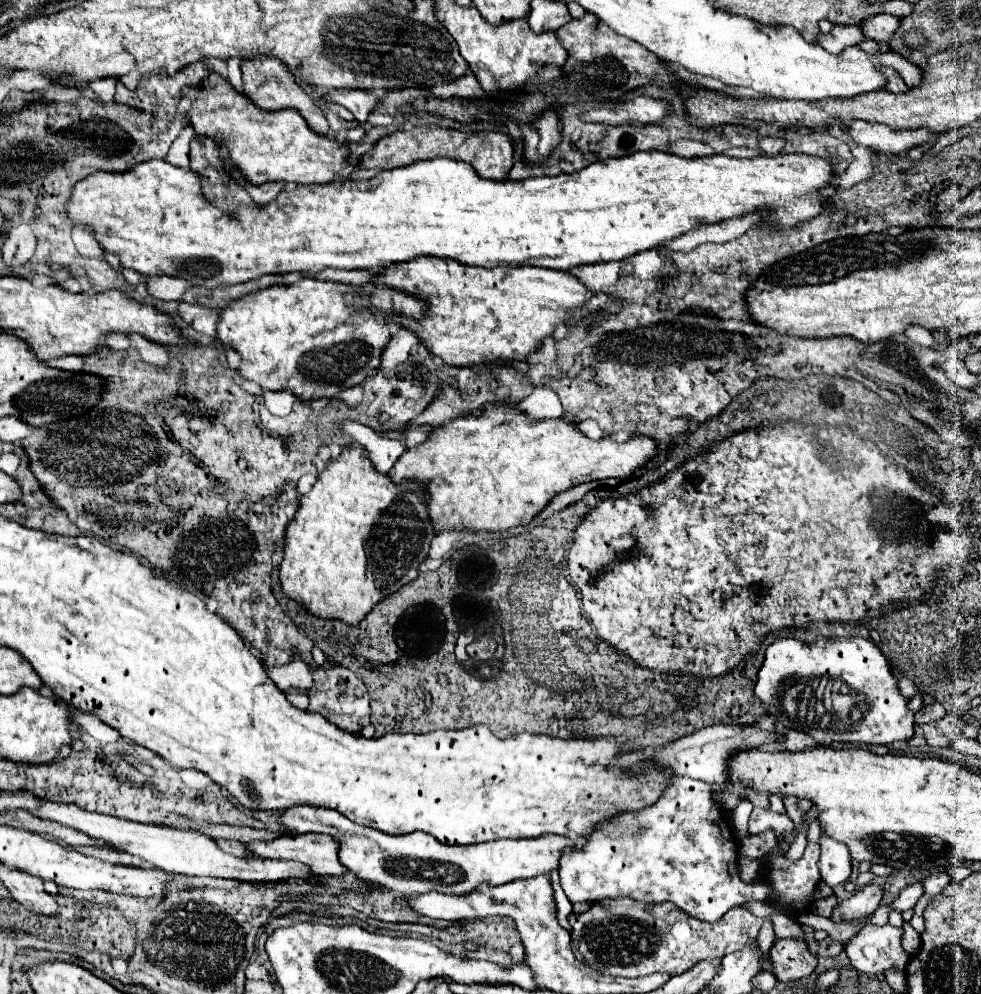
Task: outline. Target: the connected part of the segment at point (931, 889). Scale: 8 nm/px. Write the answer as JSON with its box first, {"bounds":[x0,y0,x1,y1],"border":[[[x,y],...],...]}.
{"bounds":[913,872,951,916],"border":[[[939,872],[939,874],[931,874],[931,876],[927,876],[927,878],[923,880],[923,884],[925,884],[925,894],[919,898],[919,902],[915,904],[913,912],[915,912],[917,916],[921,916],[921,912],[923,912],[925,906],[929,904],[929,900],[931,900],[933,896],[937,896],[949,882],[951,882],[951,878],[949,878],[947,872]]]}

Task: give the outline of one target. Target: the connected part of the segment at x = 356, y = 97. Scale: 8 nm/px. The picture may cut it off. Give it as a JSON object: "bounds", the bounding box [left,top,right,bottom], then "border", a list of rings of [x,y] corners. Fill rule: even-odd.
{"bounds":[321,90,377,122],"border":[[[327,90],[321,94],[329,102],[337,102],[345,106],[349,112],[355,114],[359,122],[365,122],[367,116],[371,114],[373,106],[377,104],[377,98],[373,92],[364,90]]]}

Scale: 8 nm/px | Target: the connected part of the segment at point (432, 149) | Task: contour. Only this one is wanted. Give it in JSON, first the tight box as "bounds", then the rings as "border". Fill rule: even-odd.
{"bounds":[357,126,513,180],"border":[[[415,126],[409,130],[397,130],[365,152],[359,158],[357,168],[397,168],[407,166],[417,160],[431,160],[431,158],[451,158],[451,160],[463,160],[475,168],[475,172],[481,178],[493,178],[501,180],[507,178],[507,172],[511,170],[511,158],[513,158],[513,146],[511,136],[503,132],[477,132],[467,134],[459,130],[447,130],[447,128],[429,128],[429,126]]]}

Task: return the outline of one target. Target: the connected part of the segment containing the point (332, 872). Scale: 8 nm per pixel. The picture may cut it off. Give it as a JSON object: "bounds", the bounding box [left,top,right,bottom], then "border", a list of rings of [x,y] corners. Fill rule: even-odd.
{"bounds":[247,836,345,876],"border":[[[281,836],[271,842],[247,842],[249,852],[261,858],[295,860],[309,866],[317,876],[341,876],[345,866],[339,862],[339,842],[331,836]]]}

